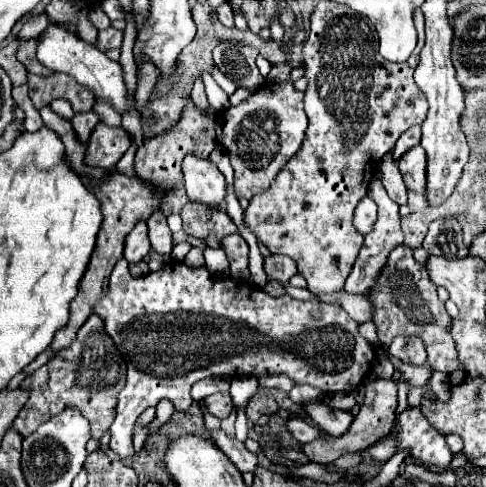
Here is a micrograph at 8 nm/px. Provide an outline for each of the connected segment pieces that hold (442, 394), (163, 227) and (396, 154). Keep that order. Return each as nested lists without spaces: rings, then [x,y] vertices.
[[[433,371],[433,381],[431,381],[431,389],[439,395],[441,401],[449,401],[449,381],[441,381],[445,379],[439,371]]]
[[[161,211],[153,213],[147,221],[149,227],[149,239],[151,239],[151,247],[159,253],[171,253],[173,249],[173,241],[171,241],[171,231],[167,227],[167,219]]]
[[[411,127],[411,129],[407,129],[407,131],[399,137],[399,141],[397,141],[395,149],[391,151],[393,159],[395,159],[395,161],[399,161],[399,159],[401,159],[401,153],[405,153],[405,151],[413,149],[415,145],[419,145],[419,141],[421,141],[421,129],[419,129],[419,127]]]

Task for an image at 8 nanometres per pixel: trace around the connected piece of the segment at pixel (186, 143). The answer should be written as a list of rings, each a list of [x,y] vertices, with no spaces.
[[[189,101],[183,107],[181,119],[171,129],[159,133],[155,137],[147,137],[143,141],[143,145],[135,153],[135,173],[141,179],[157,185],[159,189],[173,191],[183,181],[183,173],[181,173],[183,157],[191,151],[203,159],[203,157],[209,157],[213,147],[215,147],[215,109],[209,107],[209,109],[201,111],[201,109],[197,109],[197,105],[193,101]]]

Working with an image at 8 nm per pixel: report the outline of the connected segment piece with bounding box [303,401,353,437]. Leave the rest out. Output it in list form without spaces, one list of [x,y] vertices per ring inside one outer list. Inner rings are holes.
[[[321,401],[303,403],[303,411],[331,437],[339,437],[345,433],[353,421],[353,415],[341,409],[333,409]]]

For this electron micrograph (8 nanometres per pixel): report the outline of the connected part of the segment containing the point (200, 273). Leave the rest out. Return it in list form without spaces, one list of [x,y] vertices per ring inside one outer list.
[[[121,259],[111,271],[105,297],[95,305],[97,315],[103,317],[105,329],[115,341],[127,363],[127,385],[119,393],[117,417],[109,427],[109,447],[121,457],[135,453],[131,433],[137,417],[167,397],[177,411],[187,411],[193,403],[191,385],[205,377],[245,377],[265,373],[285,373],[297,385],[311,385],[325,393],[355,391],[369,377],[375,351],[371,343],[359,335],[359,323],[353,321],[337,303],[299,301],[289,295],[271,297],[263,289],[243,283],[239,279],[213,277],[205,267],[189,269],[185,263],[171,261],[159,271],[151,271],[143,277],[131,277],[127,261]]]

